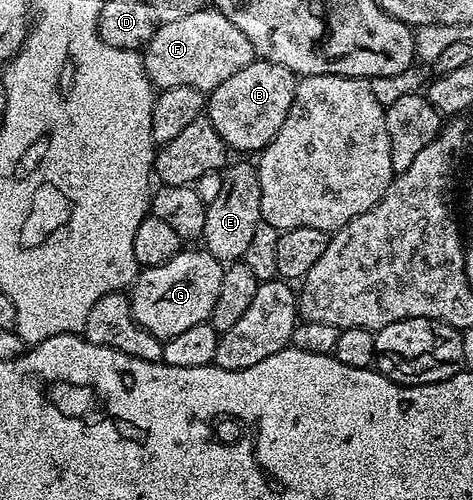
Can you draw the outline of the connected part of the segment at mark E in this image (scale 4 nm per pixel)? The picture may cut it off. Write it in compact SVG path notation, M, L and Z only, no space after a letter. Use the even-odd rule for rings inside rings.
M237 162L226 165L221 174L223 188L205 207L205 223L203 224L203 248L211 256L215 256L222 264L240 262L247 252L247 244L251 244L251 236L261 222L261 189L256 165L250 162Z

